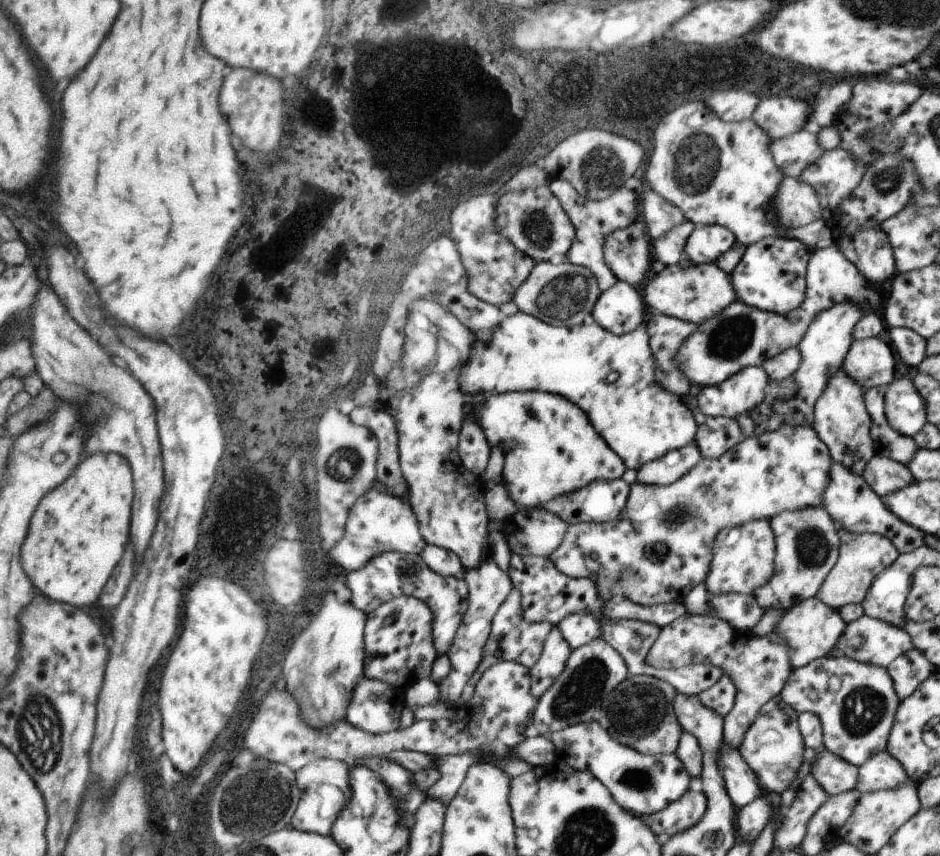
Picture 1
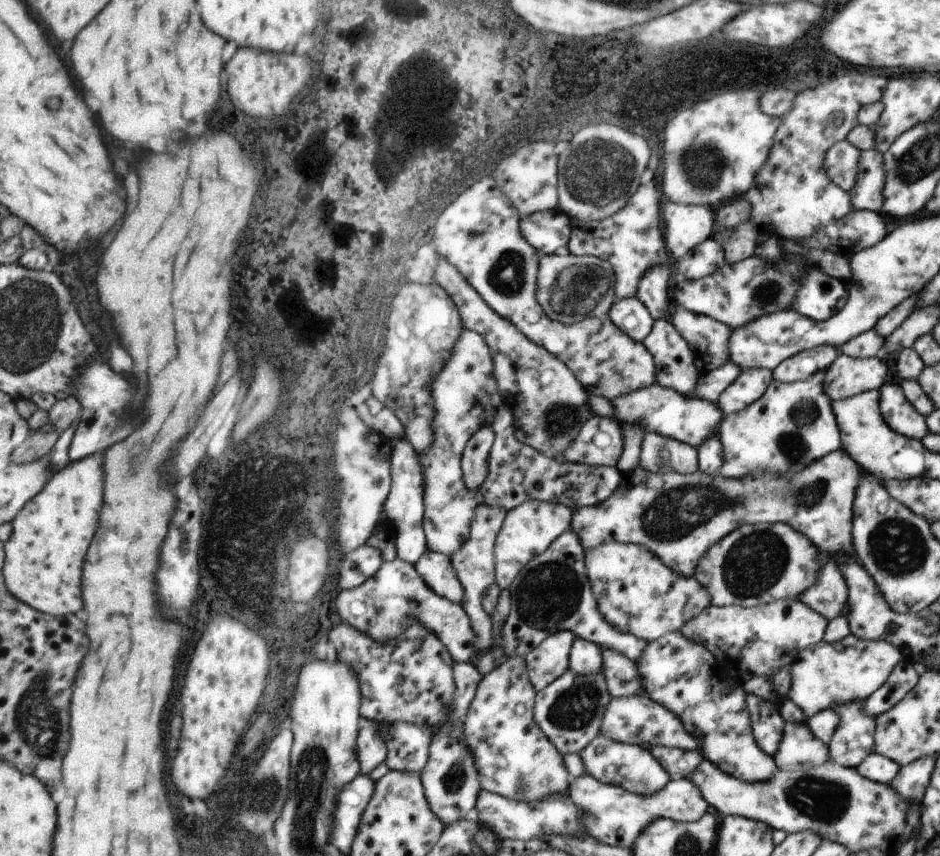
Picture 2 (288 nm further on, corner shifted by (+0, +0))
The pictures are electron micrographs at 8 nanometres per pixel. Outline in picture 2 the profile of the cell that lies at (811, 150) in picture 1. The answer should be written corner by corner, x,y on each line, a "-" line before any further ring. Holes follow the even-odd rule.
837,142
831,150
827,150
825,158
825,172
847,194
857,184
857,162
861,158
861,152
849,142

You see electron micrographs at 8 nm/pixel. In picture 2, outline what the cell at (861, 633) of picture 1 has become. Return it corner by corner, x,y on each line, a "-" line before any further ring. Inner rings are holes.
853,634
839,644
827,644
821,640
817,646
801,650
797,660
789,666
791,688
787,698
801,710
805,720
835,706
863,702
885,684
901,660
901,650
889,642
865,642
853,638

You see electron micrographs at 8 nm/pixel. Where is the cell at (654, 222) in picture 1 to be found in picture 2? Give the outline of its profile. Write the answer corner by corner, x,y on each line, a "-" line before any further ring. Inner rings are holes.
671,204
663,208
665,244
675,262
713,236
715,210
703,204

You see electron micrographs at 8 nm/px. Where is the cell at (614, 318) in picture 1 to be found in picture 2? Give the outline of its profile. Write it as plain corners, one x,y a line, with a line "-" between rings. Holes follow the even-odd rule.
617,298
607,318
637,342
643,342
649,336
655,322
639,298

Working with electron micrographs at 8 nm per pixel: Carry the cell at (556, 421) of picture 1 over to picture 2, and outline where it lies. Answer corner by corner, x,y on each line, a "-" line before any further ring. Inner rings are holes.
591,416
579,430
573,444
559,456
561,462
607,466
615,468
623,454
623,432
621,426
609,418

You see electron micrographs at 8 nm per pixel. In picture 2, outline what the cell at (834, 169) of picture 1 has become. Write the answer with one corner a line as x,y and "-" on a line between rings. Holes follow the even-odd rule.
875,148
871,152
861,152
857,162
857,184
849,192
853,210
877,212
881,214
885,204
885,164
883,154

